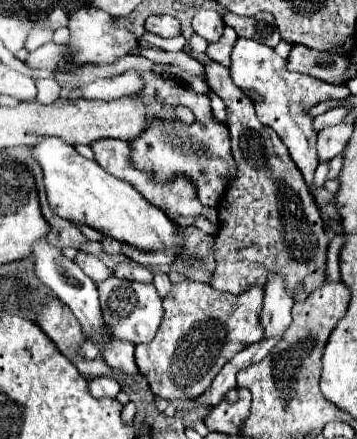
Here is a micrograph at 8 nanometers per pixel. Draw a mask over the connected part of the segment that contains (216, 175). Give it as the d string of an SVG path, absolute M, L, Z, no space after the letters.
M139 70L137 72L141 78L143 78L143 82L145 82L145 86L139 90L139 94L133 94L133 96L137 96L139 100L151 100L151 98L155 98L155 100L177 100L177 104L179 106L189 106L191 110L193 110L193 114L195 114L195 122L193 124L181 124L181 122L177 122L177 120L151 120L147 126L145 126L145 130L137 136L137 138L133 138L131 142L129 142L129 146L131 146L131 164L137 168L137 170L141 170L141 172L145 172L145 174L149 174L149 176L153 176L153 178L157 178L157 180L173 180L173 178L177 178L177 176L185 176L185 178L189 178L191 180L191 184L195 186L195 192L197 192L197 198L199 198L199 202L201 204L205 204L205 206L217 206L219 204L219 200L221 200L221 196L225 194L225 190L227 190L227 186L229 186L229 178L237 172L237 168L235 168L235 160L233 160L233 156L231 156L231 140L229 140L229 130L227 130L227 126L223 124L223 122L219 122L215 116L213 116L213 112L211 112L211 100L209 100L209 96L207 94L195 94L193 90L187 90L181 82L177 82L175 78L163 78L163 76L157 76L153 70Z

